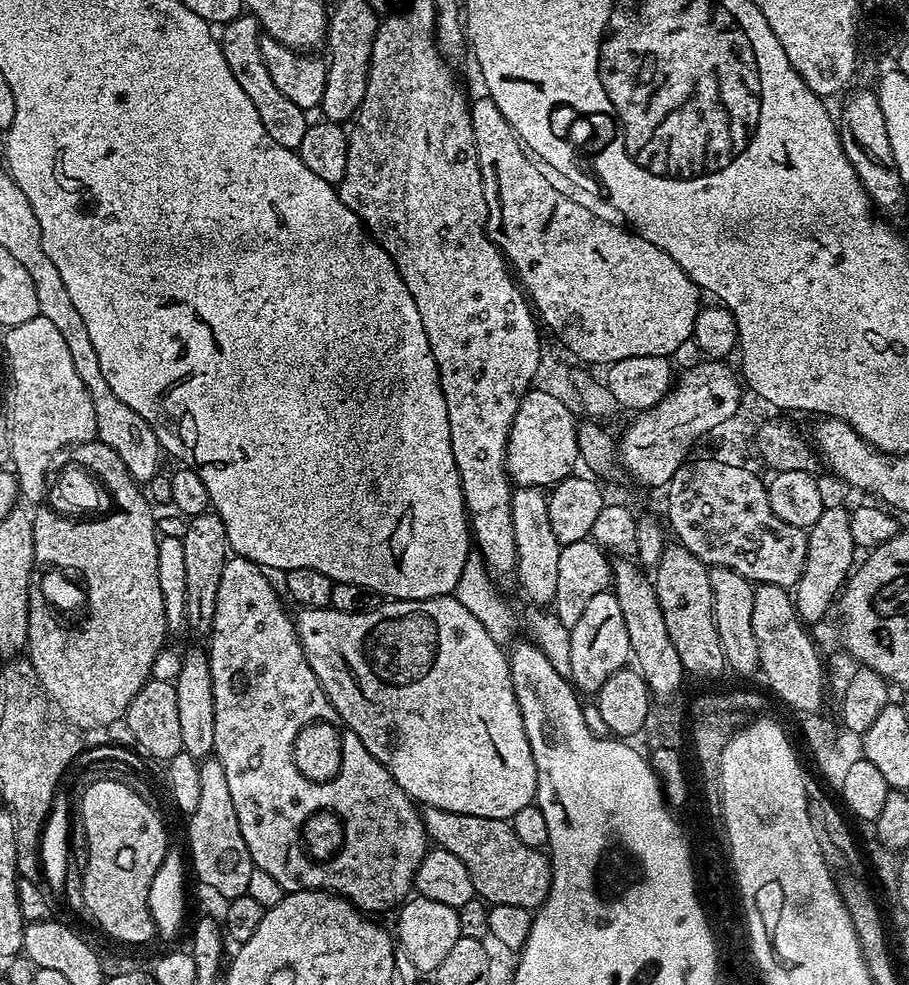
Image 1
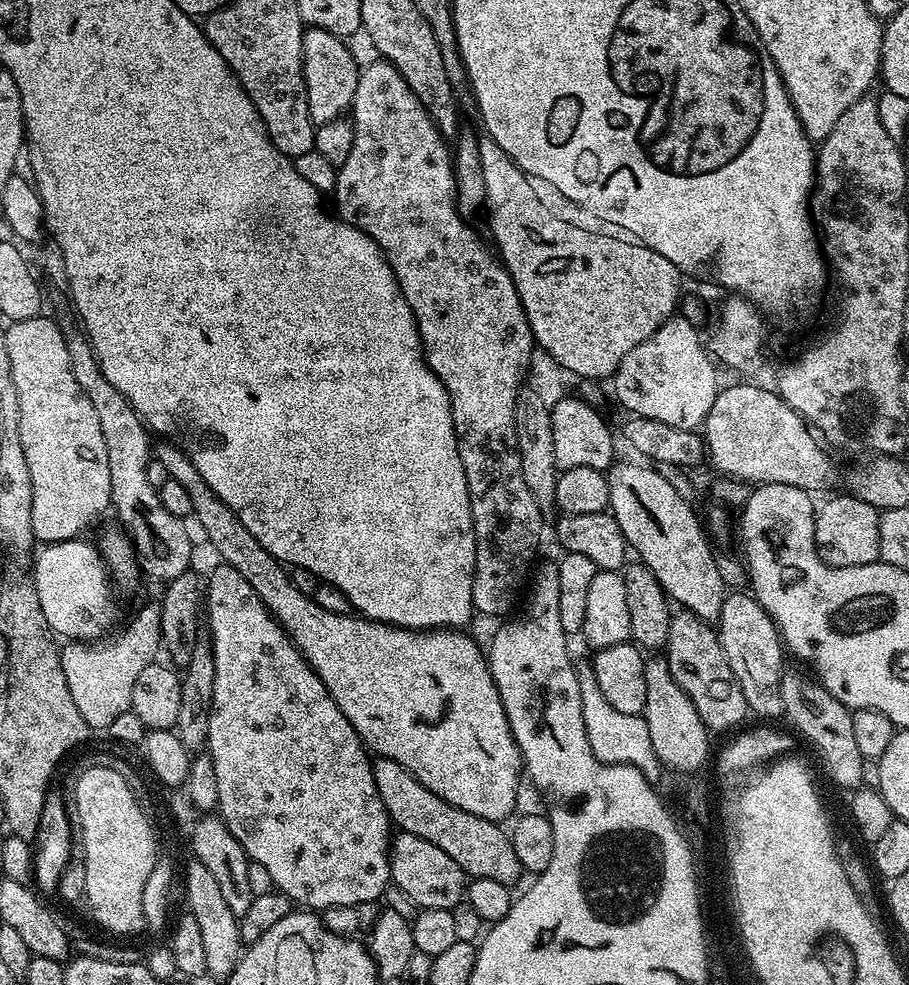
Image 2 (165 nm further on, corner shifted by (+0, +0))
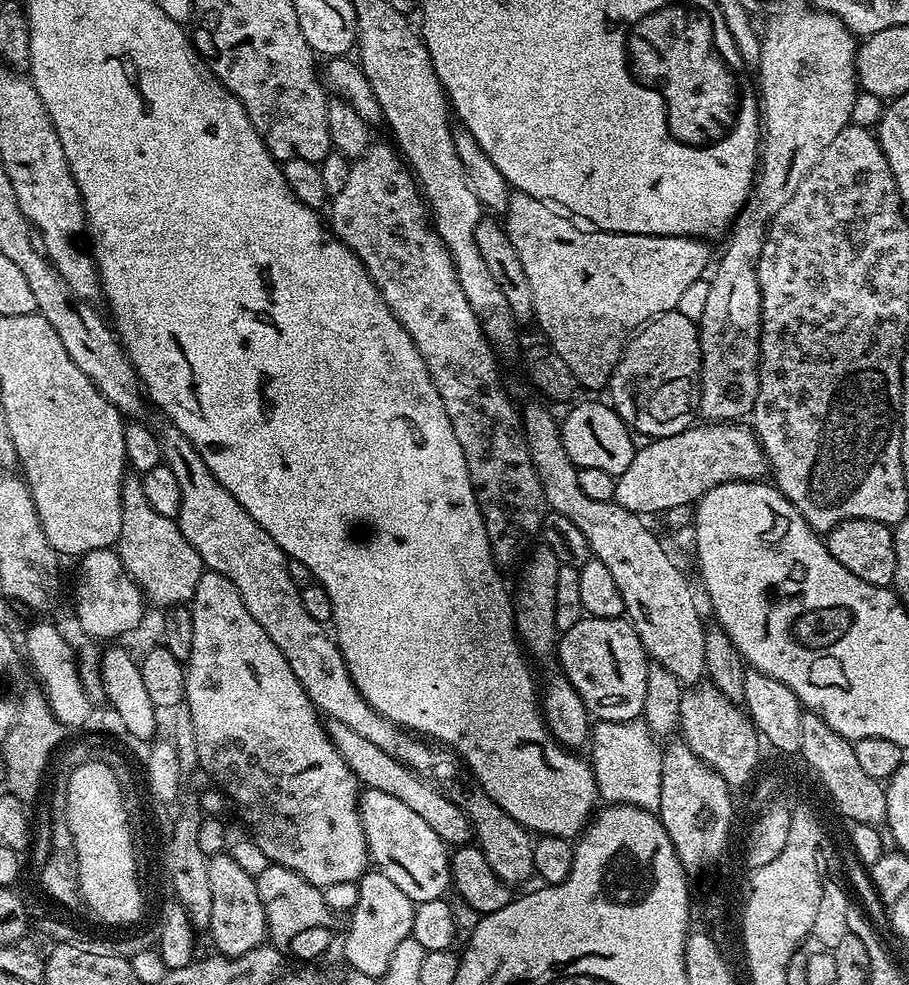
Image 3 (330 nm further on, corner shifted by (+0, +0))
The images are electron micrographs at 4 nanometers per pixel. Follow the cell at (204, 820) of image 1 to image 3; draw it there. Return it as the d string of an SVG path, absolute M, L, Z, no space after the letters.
M227 854L208 857L210 874L210 902L212 913L207 931L212 932L212 944L221 956L241 956L265 943L268 935L266 912L262 910L262 898L258 898L256 877L246 874L238 862Z

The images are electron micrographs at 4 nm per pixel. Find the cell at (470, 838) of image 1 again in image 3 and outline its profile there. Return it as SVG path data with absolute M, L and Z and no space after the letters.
M329 719L326 727L328 737L334 742L338 754L342 754L342 762L350 766L350 770L364 788L394 794L398 802L410 806L410 810L414 810L414 814L421 816L426 826L430 826L430 830L434 830L434 834L438 834L438 838L442 838L449 846L464 846L473 839L472 823L468 821L463 810L454 806L450 798L442 798L442 794L438 794L438 790L434 790L430 782L418 778L418 774L402 766L402 762L394 762L394 758L387 756L379 746L373 746L370 741L359 736L355 730L350 730L350 726L345 726L343 722Z

